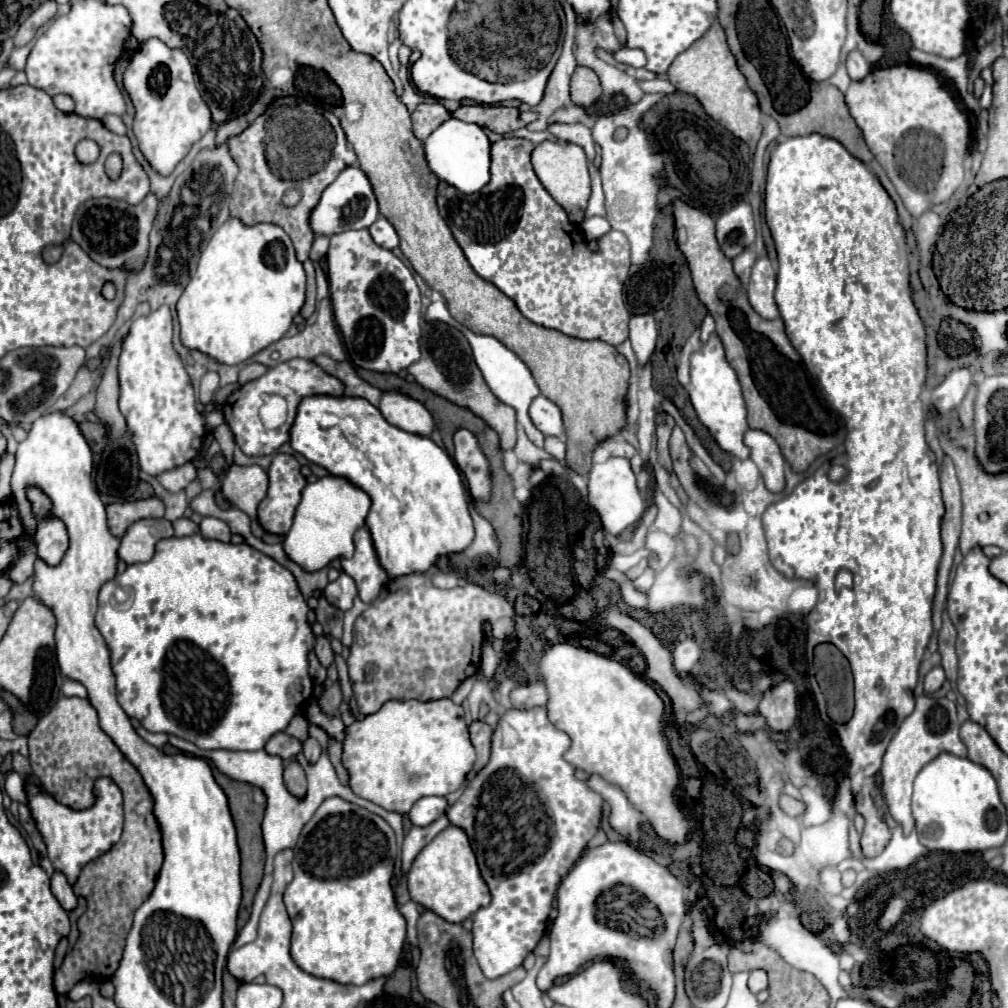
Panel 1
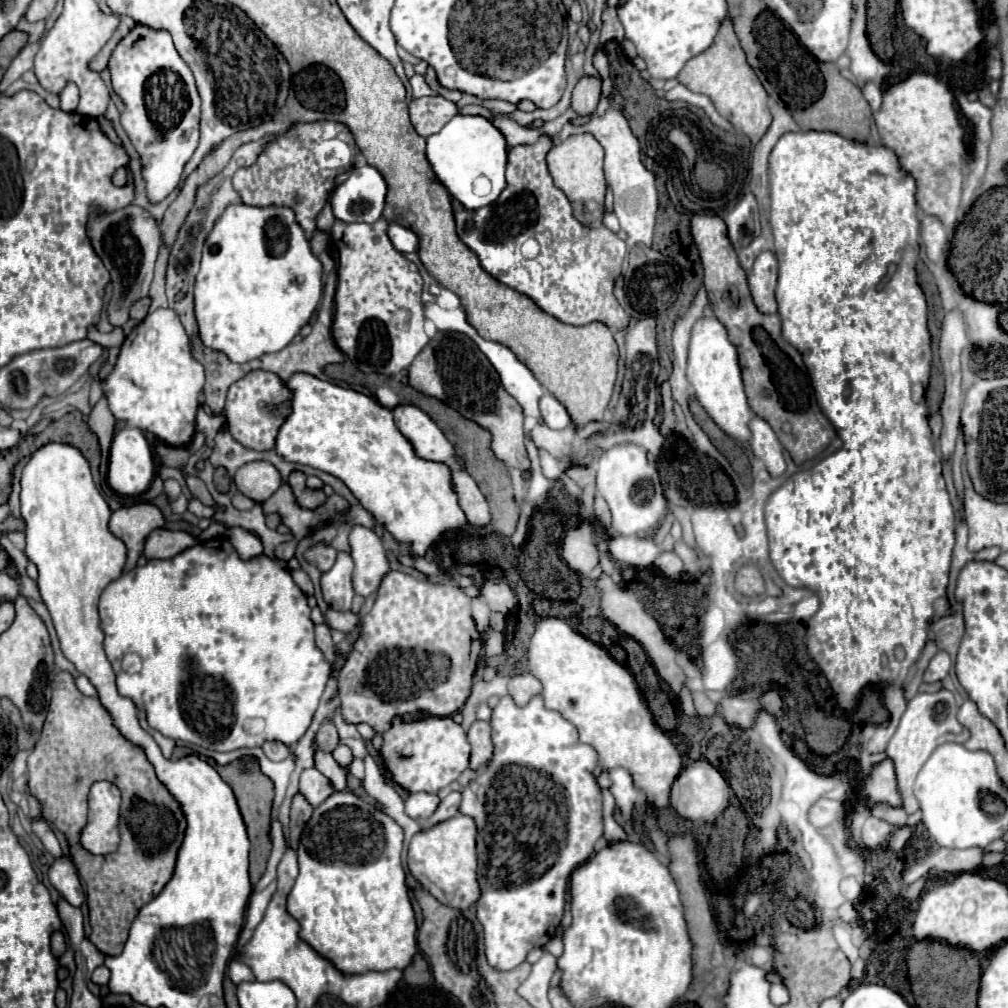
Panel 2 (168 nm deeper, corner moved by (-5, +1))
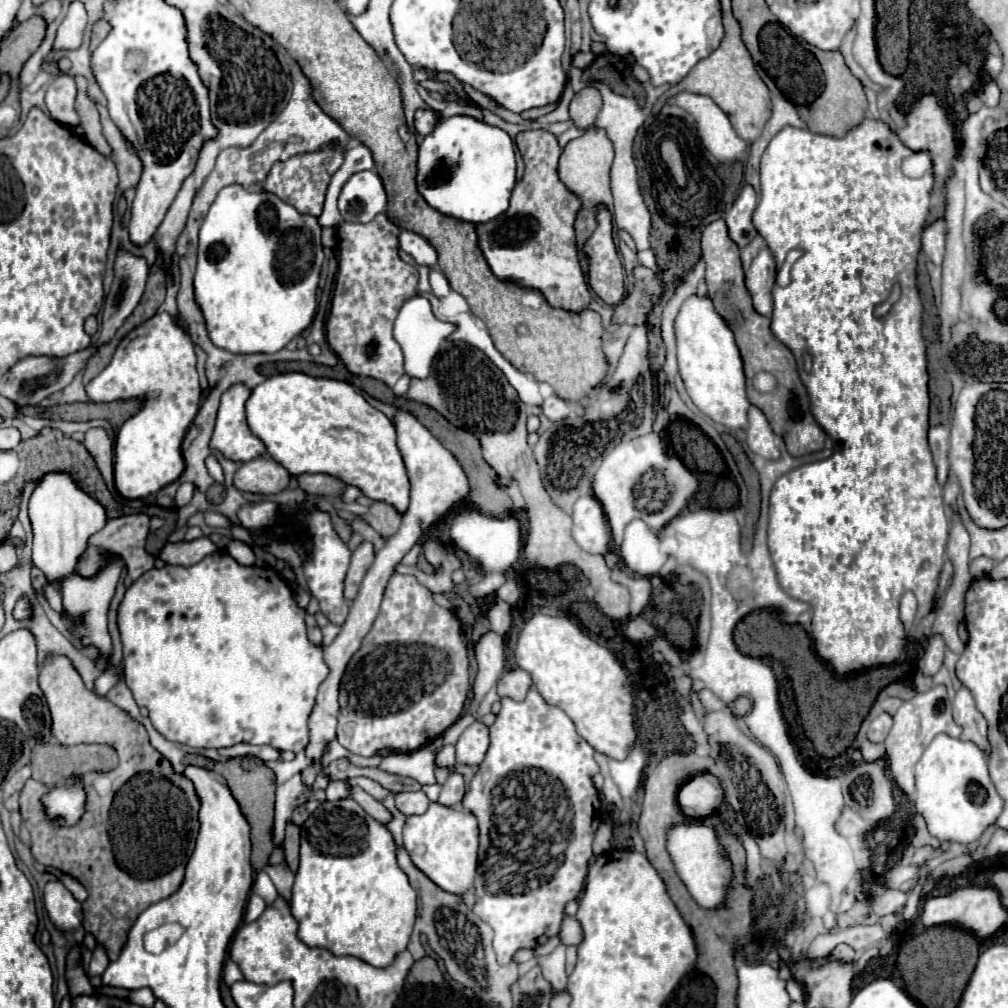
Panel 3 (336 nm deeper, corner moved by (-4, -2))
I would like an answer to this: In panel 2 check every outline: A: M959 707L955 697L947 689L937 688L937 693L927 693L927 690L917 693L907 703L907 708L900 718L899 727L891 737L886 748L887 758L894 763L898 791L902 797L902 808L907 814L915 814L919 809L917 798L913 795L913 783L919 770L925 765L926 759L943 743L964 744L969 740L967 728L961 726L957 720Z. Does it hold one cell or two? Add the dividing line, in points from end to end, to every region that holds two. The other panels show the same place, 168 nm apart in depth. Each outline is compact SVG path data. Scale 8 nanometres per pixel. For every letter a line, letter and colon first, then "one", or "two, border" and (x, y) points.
A: one

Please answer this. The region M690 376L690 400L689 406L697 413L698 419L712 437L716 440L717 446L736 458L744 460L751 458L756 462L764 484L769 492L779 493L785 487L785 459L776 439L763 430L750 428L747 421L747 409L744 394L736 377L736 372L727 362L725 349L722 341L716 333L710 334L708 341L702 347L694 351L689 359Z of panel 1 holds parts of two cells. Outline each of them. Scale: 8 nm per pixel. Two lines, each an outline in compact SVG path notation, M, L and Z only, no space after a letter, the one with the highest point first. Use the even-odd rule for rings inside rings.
M716 333L710 334L708 341L690 355L689 376L692 390L690 389L688 404L694 406L692 410L697 413L701 424L716 440L717 446L729 454L734 454L740 460L749 458L750 449L744 442L748 421L742 386L736 372L727 362L724 346Z
M750 428L744 434L750 449L749 457L756 462L769 492L779 493L785 487L785 459L776 439L763 430Z

